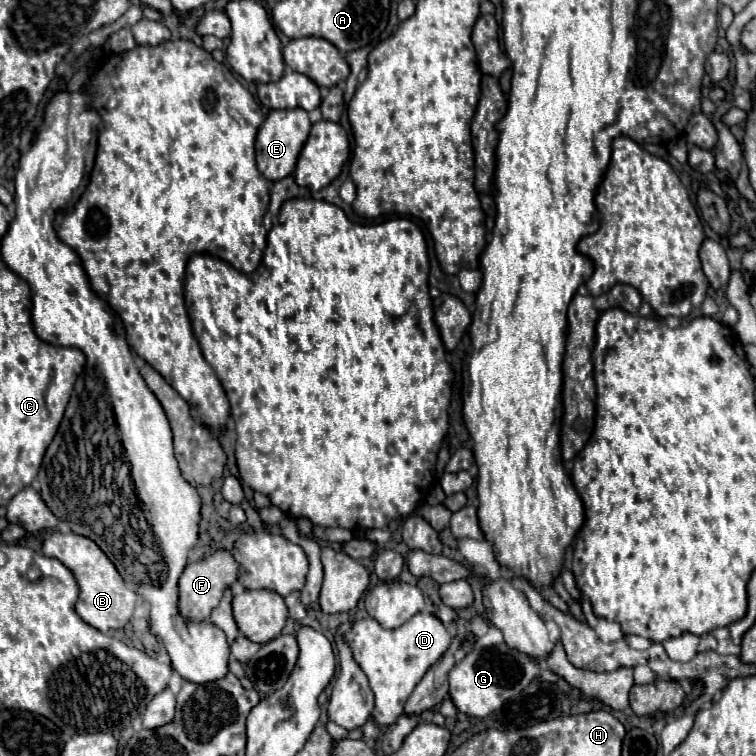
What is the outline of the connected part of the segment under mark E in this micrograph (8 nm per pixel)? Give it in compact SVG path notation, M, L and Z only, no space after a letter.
M300 107L274 109L268 113L264 125L258 129L258 135L256 135L256 163L268 181L284 179L294 171L296 161L298 161L298 153L300 153L304 141L308 139L310 127L312 127L312 123L308 119L308 113Z

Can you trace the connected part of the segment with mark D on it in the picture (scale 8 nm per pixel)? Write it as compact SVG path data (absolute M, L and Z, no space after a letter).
M416 613L398 629L384 629L372 617L360 619L352 625L348 633L344 633L344 639L350 643L354 661L368 677L370 689L374 693L372 721L376 725L390 725L402 715L404 703L414 691L416 683L450 645L448 631L440 623L440 619L430 613Z

